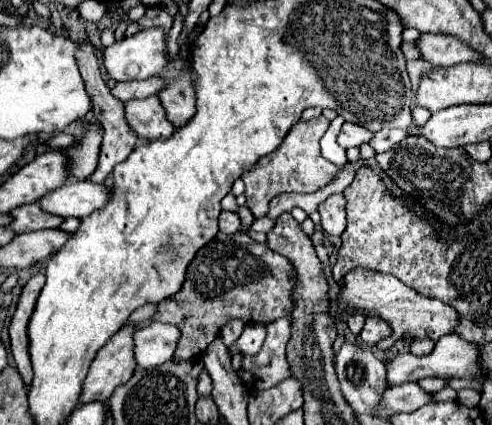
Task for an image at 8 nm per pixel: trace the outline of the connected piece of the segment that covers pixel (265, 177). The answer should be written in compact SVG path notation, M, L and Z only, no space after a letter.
M315 117L309 121L297 121L291 131L287 133L287 137L283 139L283 143L279 145L279 149L275 149L273 153L267 153L263 157L259 157L259 161L249 169L243 171L241 179L245 181L245 195L247 195L247 207L251 209L253 217L263 217L267 215L269 209L269 201L283 191L291 191L291 193L313 193L323 189L337 173L339 169L343 169L345 165L333 165L331 161L327 161L325 157L321 157L319 151L319 139L323 137L323 133L329 129L329 119Z

